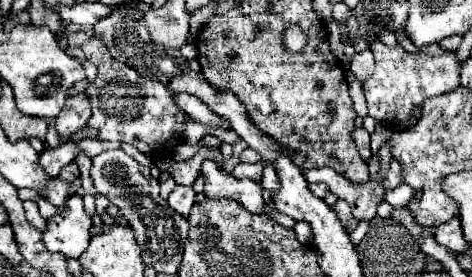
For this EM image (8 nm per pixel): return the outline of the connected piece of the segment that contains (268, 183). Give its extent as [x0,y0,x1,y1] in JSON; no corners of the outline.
[262,160,280,194]

